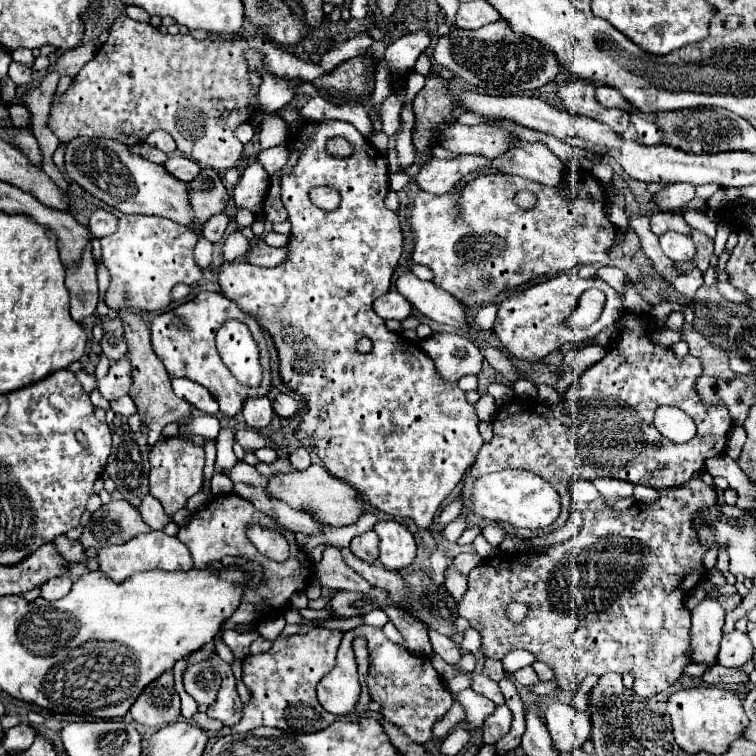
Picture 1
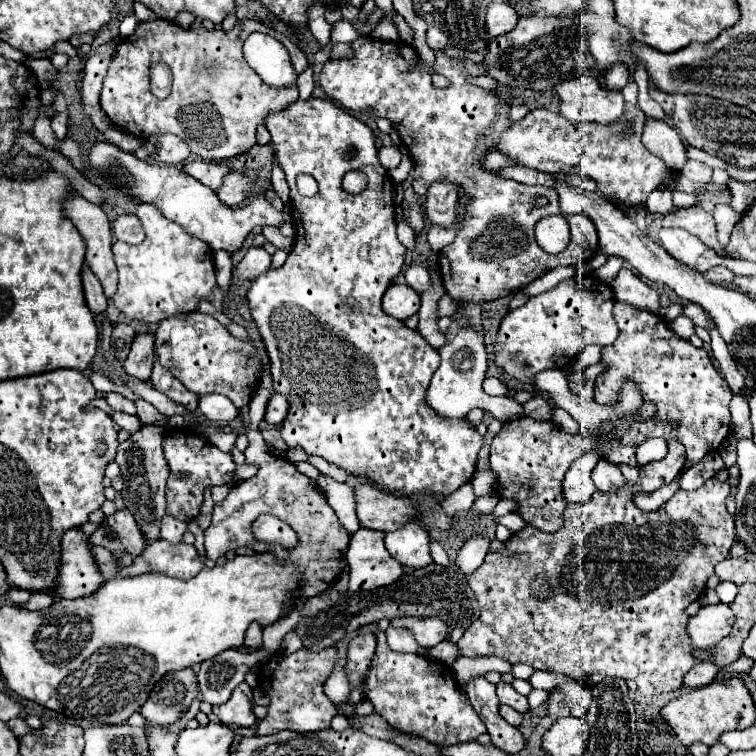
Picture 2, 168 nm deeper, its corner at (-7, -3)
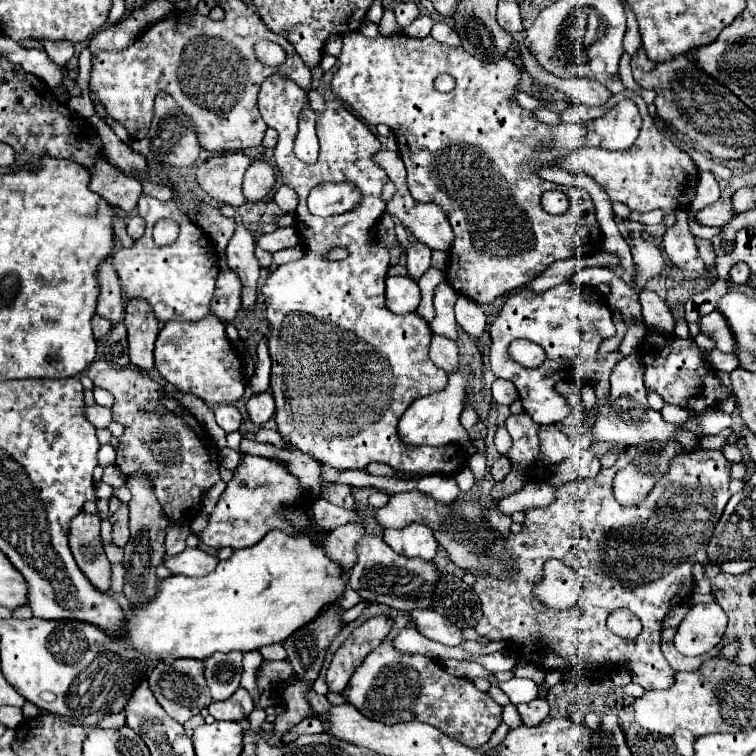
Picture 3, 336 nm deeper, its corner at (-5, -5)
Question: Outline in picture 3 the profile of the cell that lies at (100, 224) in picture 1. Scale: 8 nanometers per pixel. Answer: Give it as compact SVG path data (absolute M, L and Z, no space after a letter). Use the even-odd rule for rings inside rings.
M132 216L132 218L128 220L128 234L130 234L134 240L138 240L138 238L144 234L144 220L142 220L140 216Z

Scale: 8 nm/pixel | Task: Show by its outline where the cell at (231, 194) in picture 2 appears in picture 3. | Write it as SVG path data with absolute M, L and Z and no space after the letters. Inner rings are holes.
M252 162L244 174L242 190L246 202L258 202L262 200L270 188L274 186L274 168L268 162Z

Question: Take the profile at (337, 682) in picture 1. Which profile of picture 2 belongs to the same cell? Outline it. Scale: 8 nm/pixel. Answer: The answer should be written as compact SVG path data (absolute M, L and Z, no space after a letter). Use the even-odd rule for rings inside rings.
M377 622L364 625L356 632L338 640L338 644L336 644L338 658L336 658L336 664L334 664L330 678L324 684L324 692L330 700L334 700L334 704L346 702L346 696L350 694L346 672L344 672L348 642L356 635L367 632L376 634L378 648L376 648L376 654L372 658L368 676L364 680L364 696L372 702L374 710L390 726L410 730L410 732L414 732L430 742L440 742L444 746L470 742L486 732L486 726L478 718L478 714L474 712L472 704L468 702L466 692L450 676L448 666L442 662L436 662L436 660L428 660L420 654L400 654L400 652L390 650L386 644L386 636L382 630L378 629Z

